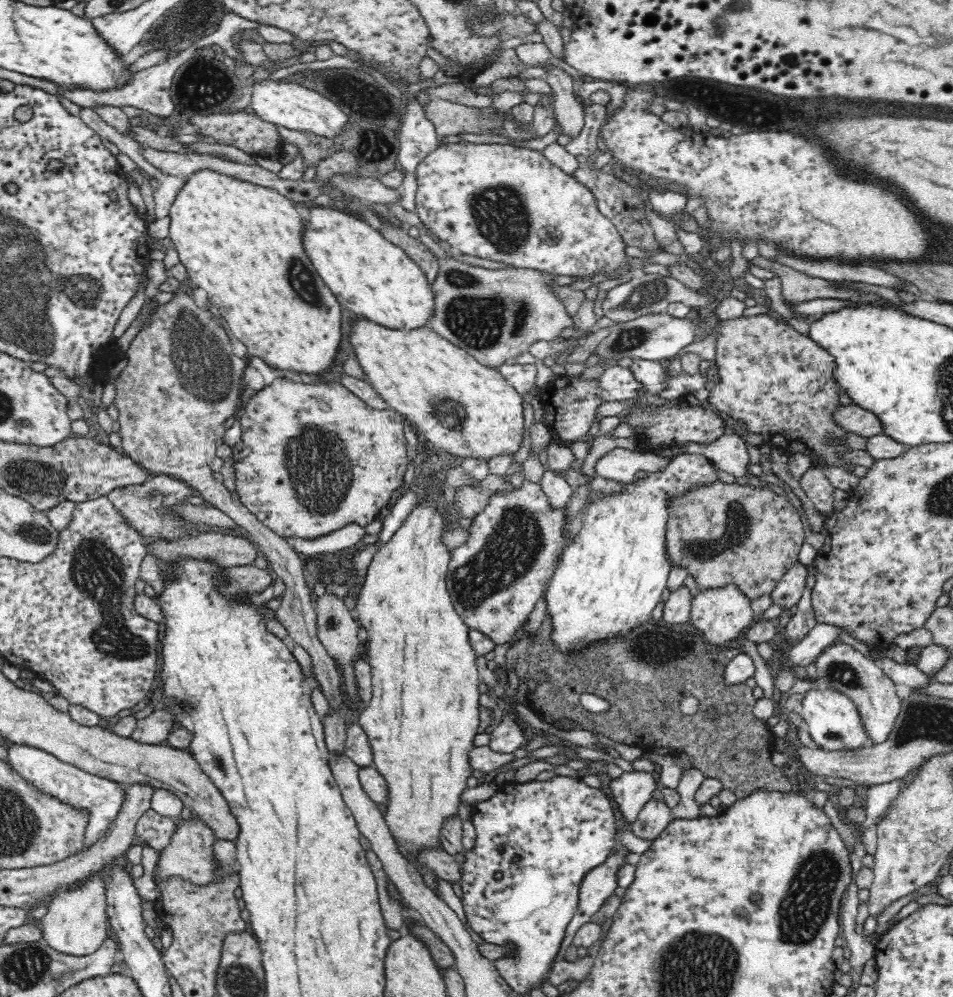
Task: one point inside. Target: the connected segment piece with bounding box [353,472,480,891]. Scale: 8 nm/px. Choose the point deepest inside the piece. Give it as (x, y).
(421, 721)

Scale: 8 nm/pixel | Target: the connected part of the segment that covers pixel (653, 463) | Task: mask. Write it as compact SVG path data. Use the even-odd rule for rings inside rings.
M616 448L606 452L596 464L596 472L605 479L618 483L634 483L636 472L656 472L666 467L669 460L651 452L632 452L626 448Z

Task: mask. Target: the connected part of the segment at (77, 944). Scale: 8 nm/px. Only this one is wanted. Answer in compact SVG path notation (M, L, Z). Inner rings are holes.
M92 872L86 878L72 882L75 886L57 892L47 902L46 914L41 919L40 928L43 940L51 948L74 956L88 955L106 941L108 937L106 882L105 874L98 875Z

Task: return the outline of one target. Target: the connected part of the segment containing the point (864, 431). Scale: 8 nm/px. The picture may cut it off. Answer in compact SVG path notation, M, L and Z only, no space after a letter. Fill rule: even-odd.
M856 403L848 406L842 405L833 416L836 423L844 427L848 433L854 433L867 439L886 435L884 423L880 422L878 416Z

